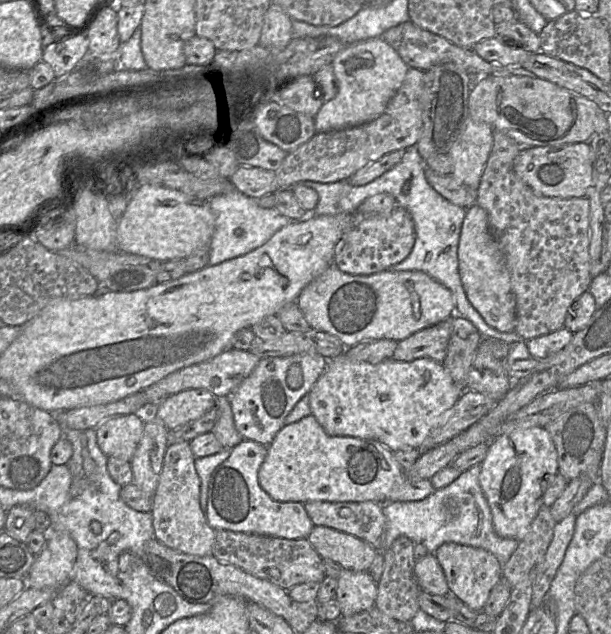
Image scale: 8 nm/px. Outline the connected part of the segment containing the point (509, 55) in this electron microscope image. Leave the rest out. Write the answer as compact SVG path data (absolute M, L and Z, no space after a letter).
M497 36L483 40L472 50L487 62L501 64L504 68L521 68L531 52L520 46L507 45Z

